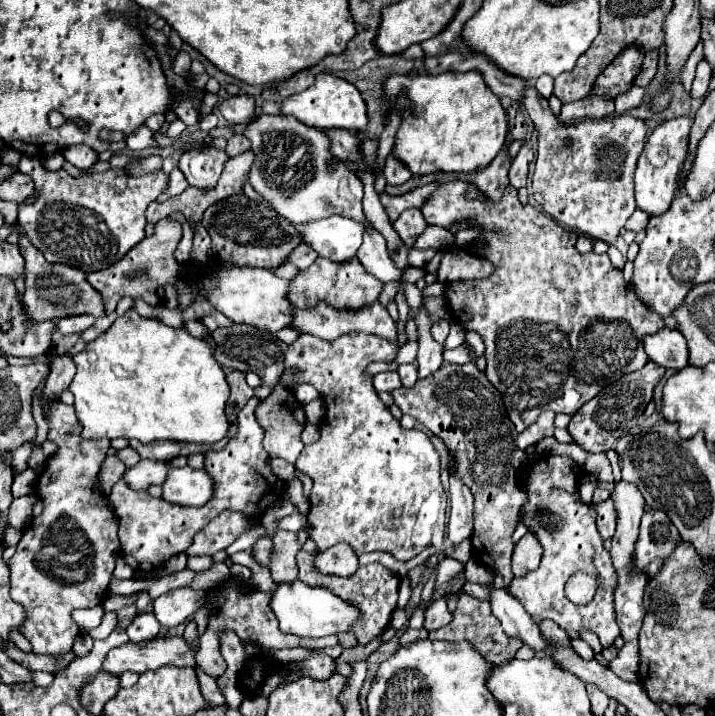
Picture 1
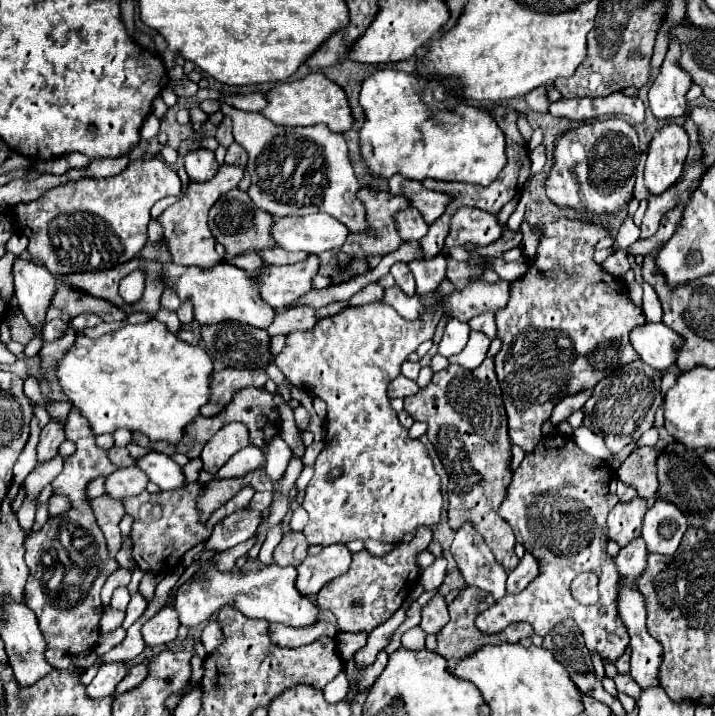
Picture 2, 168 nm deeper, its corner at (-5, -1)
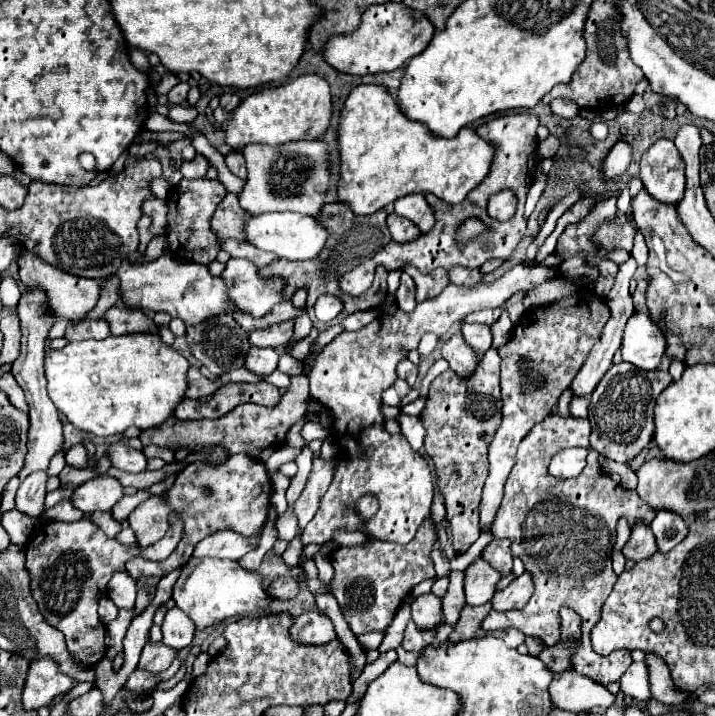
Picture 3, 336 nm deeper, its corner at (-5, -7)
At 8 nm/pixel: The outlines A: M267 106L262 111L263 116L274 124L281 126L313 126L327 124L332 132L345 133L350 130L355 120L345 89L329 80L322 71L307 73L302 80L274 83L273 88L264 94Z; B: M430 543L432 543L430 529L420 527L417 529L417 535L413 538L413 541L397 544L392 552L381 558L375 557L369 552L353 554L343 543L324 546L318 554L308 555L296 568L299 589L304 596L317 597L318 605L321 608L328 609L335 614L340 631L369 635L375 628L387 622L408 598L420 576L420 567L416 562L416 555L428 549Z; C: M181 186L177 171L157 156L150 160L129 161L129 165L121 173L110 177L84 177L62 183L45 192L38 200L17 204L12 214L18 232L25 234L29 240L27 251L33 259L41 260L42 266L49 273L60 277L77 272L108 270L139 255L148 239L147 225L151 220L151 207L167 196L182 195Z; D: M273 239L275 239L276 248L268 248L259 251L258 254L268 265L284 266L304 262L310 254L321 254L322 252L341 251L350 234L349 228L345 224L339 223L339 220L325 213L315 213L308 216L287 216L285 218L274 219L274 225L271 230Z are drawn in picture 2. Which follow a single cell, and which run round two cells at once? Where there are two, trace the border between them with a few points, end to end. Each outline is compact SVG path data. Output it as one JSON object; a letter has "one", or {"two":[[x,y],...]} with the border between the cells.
{"A":"one","B":{"two":[[353,554],[352,562],[348,569],[327,581],[318,590],[317,596]]},"C":"one","D":{"two":[[276,247],[282,247],[288,251],[302,250],[308,254]]}}

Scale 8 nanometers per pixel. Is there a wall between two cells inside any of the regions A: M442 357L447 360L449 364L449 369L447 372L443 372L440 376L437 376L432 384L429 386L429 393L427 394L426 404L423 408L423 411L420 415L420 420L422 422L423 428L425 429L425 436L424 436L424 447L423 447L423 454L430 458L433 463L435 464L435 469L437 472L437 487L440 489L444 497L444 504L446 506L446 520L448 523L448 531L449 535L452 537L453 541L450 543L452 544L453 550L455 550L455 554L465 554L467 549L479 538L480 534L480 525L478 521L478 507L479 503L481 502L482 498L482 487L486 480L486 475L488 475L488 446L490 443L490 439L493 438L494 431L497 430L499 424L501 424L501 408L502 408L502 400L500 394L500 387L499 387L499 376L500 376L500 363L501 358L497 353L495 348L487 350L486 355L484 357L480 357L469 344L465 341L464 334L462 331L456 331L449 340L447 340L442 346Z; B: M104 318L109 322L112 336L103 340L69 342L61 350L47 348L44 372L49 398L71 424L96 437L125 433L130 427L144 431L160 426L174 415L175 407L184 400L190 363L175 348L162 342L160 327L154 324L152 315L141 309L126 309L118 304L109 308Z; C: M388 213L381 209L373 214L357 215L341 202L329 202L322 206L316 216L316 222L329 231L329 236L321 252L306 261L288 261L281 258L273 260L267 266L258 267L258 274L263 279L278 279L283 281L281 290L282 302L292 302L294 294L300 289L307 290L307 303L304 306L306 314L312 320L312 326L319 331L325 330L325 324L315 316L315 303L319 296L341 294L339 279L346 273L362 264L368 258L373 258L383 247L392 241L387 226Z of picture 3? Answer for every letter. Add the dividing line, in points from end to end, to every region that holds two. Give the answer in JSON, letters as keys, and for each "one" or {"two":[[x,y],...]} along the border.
{"A":{"two":[[483,358],[473,375],[465,380],[451,370],[448,370]]},"B":{"two":[[158,334],[131,332],[112,335]]},"C":"one"}

